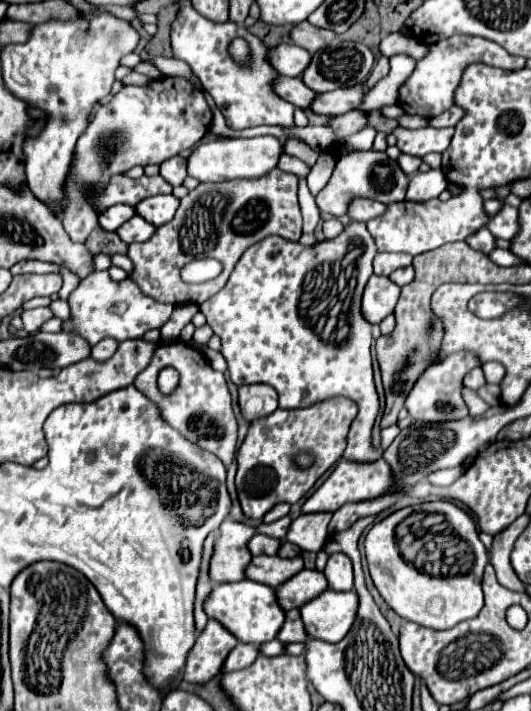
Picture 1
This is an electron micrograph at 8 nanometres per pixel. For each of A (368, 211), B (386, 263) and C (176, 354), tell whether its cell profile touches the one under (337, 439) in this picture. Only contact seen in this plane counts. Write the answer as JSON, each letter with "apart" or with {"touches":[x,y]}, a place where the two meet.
{"A":"apart","B":"apart","C":{"touches":[235,457]}}

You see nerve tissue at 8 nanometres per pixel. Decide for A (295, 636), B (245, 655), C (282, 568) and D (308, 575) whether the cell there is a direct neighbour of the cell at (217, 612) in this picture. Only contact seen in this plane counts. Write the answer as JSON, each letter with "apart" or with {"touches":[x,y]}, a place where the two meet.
{"A":{"touches":[283,625]},"B":{"touches":[249,643]},"C":{"touches":[261,582]},"D":{"touches":[279,601]}}

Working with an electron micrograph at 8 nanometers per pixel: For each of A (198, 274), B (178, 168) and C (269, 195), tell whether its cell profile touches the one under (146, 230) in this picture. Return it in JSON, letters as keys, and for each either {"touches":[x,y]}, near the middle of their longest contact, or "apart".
{"A":"apart","B":"apart","C":{"touches":[145,240]}}

